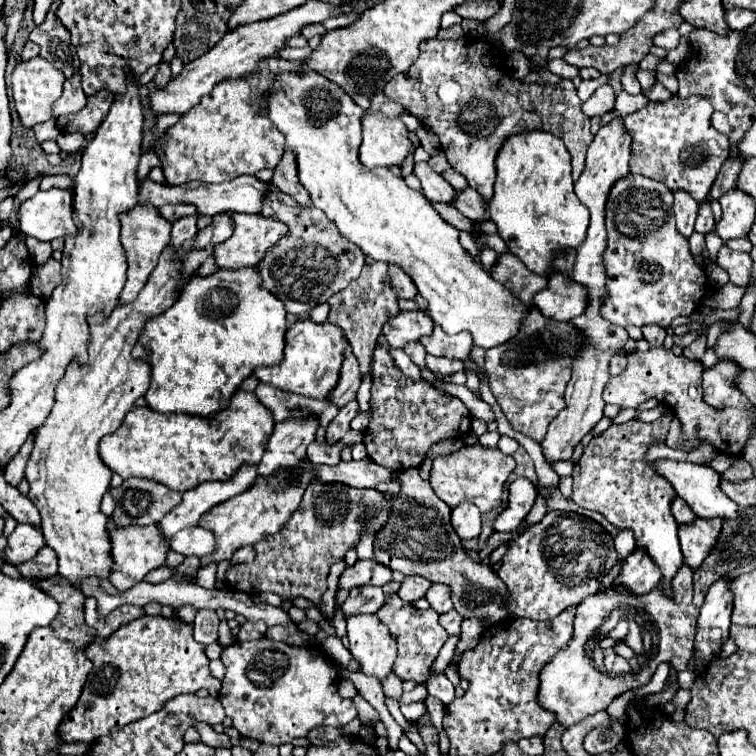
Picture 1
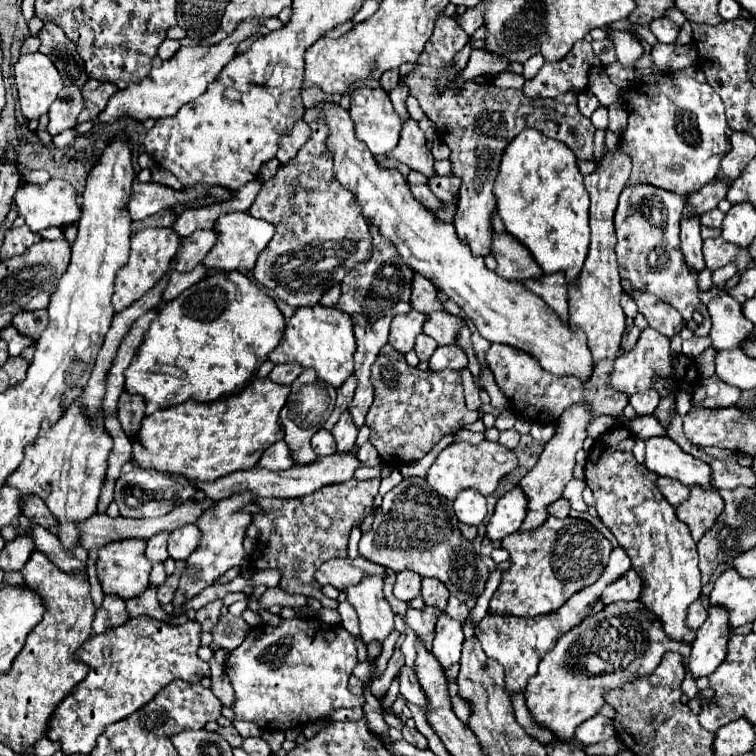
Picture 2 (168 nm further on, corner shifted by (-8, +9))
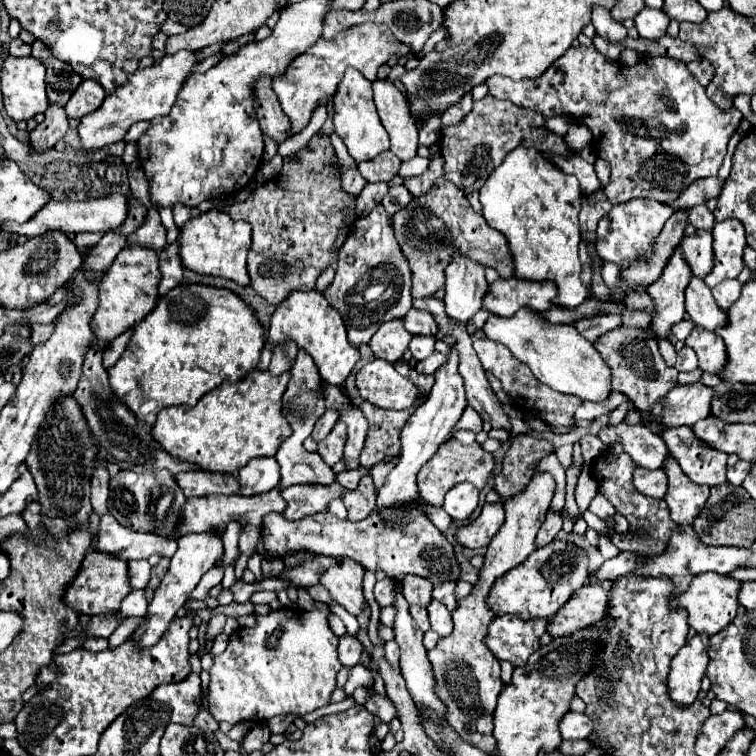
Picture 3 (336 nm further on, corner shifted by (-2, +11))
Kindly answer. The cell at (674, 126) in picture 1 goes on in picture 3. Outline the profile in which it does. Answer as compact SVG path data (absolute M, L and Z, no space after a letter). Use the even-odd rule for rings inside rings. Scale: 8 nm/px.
M583 45L575 49L571 47L563 57L559 57L559 61L551 65L551 69L547 69L547 73L537 79L521 79L513 83L507 77L495 75L487 79L487 85L505 85L505 99L511 99L519 107L533 109L543 117L555 117L563 113L575 117L577 121L585 121L585 125L593 133L593 141L589 145L591 151L611 165L611 179L609 185L605 185L603 193L613 205L637 197L671 203L693 181L717 175L727 155L727 143L737 131L743 117L735 107L721 111L707 97L705 87L697 83L687 65L679 59L643 57L637 65L625 67L603 57L595 47Z

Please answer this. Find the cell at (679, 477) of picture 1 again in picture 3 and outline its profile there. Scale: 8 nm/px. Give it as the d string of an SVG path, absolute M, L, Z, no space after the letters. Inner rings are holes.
M605 425L599 431L599 439L605 445L621 443L623 451L635 461L635 465L645 469L661 469L663 461L669 457L667 445L645 425Z

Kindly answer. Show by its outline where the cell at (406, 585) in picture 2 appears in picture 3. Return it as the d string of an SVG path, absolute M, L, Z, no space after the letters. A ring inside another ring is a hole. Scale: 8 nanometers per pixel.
M389 577L383 579L383 581L377 581L373 595L375 595L375 601L379 603L379 607L393 605L393 601L395 601L395 581L389 579Z

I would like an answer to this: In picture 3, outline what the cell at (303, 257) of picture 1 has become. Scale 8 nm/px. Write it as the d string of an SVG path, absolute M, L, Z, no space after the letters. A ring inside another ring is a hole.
M313 137L311 143L297 153L297 161L289 157L277 177L257 187L243 203L229 207L233 221L247 221L253 227L253 243L249 249L247 269L251 287L269 303L279 305L291 291L311 291L319 273L337 259L331 251L341 225L351 231L343 209L355 205L355 197L341 189L341 177L331 167L335 151L329 137Z

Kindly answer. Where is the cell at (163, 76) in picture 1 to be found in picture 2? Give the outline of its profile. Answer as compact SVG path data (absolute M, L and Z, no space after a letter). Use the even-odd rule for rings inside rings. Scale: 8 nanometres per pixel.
M165 39L163 43L161 43L161 47L159 47L159 57L165 61L165 59L169 59L169 57L173 57L175 53L177 53L177 49L179 49L181 45L179 45L179 41L171 41L171 39Z

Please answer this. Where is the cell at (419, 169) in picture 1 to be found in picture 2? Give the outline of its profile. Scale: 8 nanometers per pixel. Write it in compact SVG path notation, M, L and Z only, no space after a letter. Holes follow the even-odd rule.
M405 121L403 123L399 145L387 156L399 159L401 163L409 165L413 171L421 171L427 179L431 179L435 175L435 169L433 169L435 157L427 149L425 137L423 137L421 129L417 127L417 121Z

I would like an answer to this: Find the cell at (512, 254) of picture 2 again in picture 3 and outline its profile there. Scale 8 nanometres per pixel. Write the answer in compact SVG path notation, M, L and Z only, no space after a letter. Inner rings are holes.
M445 177L435 181L427 195L415 197L409 205L399 209L393 215L391 227L413 273L413 299L431 297L437 289L443 289L447 261L451 261L451 253L457 253L457 249L465 257L479 261L483 267L497 269L503 279L513 277L513 261L507 239L499 231L491 229L485 219L471 209L465 193L451 185Z

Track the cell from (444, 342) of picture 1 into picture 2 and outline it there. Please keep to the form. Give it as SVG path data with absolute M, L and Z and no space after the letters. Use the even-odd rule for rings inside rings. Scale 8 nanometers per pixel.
M435 311L429 315L427 323L423 325L423 333L433 337L439 345L455 345L457 331L465 327L465 319L459 315L451 315L445 311Z

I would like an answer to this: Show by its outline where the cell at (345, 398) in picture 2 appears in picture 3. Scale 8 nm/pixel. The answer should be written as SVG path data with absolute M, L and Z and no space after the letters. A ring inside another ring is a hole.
M327 409L327 411L325 411L325 415L315 423L315 429L313 429L311 437L319 443L323 437L327 437L327 435L329 435L329 431L331 431L331 429L333 429L333 425L337 423L337 419L339 419L337 411L335 411L335 409Z

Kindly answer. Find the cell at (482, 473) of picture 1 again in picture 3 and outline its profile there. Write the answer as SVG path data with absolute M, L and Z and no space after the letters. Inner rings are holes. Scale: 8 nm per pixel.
M451 437L443 445L439 445L439 449L431 457L431 461L427 461L427 465L423 465L421 471L417 473L419 495L421 495L421 499L425 503L441 507L445 493L453 485L457 485L461 481L467 481L467 483L473 483L477 489L483 489L483 485L489 479L491 471L493 471L493 455L491 453L483 451L481 445L477 445L477 443L473 443L473 445L461 445L455 437Z

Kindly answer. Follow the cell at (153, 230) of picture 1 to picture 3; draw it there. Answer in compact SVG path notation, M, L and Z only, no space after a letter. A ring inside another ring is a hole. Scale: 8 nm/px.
M125 247L109 271L103 275L99 283L99 307L91 321L91 329L95 329L95 339L111 343L121 333L135 329L143 317L147 317L157 305L157 283L159 283L159 257L157 251L145 247Z

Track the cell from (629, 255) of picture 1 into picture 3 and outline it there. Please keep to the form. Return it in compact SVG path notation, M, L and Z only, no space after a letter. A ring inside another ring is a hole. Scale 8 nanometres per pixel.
M635 199L621 205L613 205L611 211L599 221L597 227L597 253L603 261L613 261L621 267L629 267L635 257L645 257L651 253L653 243L657 235L661 233L665 221L673 215L673 209L659 203L659 201L647 201L647 199Z

